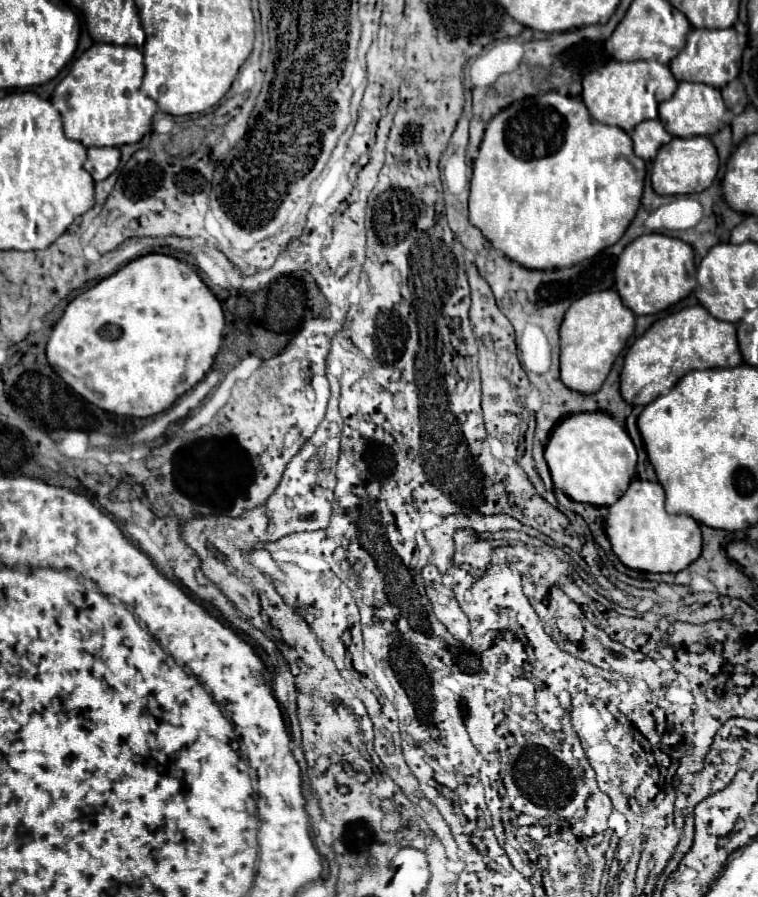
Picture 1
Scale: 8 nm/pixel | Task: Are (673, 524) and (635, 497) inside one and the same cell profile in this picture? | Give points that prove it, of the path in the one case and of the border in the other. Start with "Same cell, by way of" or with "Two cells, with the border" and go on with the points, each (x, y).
Same cell, by way of (654, 511)

